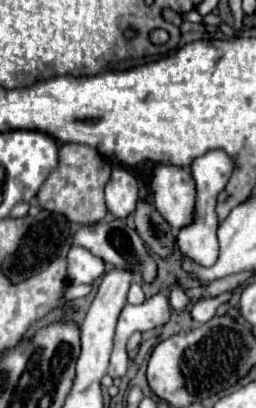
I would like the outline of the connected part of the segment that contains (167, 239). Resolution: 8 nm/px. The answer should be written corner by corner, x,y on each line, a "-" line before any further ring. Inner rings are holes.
138,201
134,213
136,231
150,249
160,257
170,257
176,249
176,235
172,235
172,227
164,221
164,217
154,209
148,201

